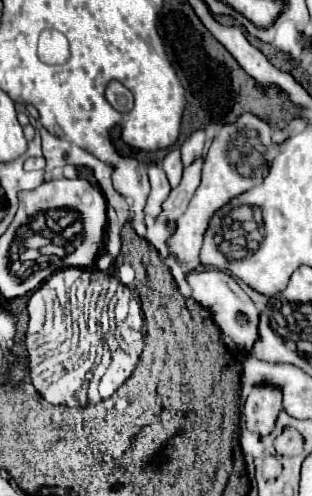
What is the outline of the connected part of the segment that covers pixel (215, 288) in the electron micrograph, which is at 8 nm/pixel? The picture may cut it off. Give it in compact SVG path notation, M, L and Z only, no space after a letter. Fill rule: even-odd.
M202 269L202 271L190 271L188 273L188 285L192 289L192 297L196 303L200 303L212 317L214 325L220 329L222 335L226 335L232 345L238 351L244 351L246 355L252 353L254 343L258 341L258 321L260 321L260 311L258 307L250 301L250 297L240 289L240 285L224 271L216 269Z

